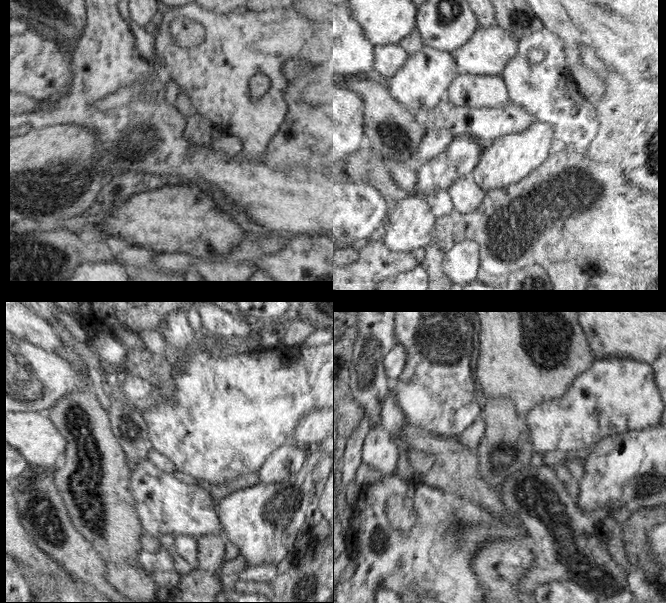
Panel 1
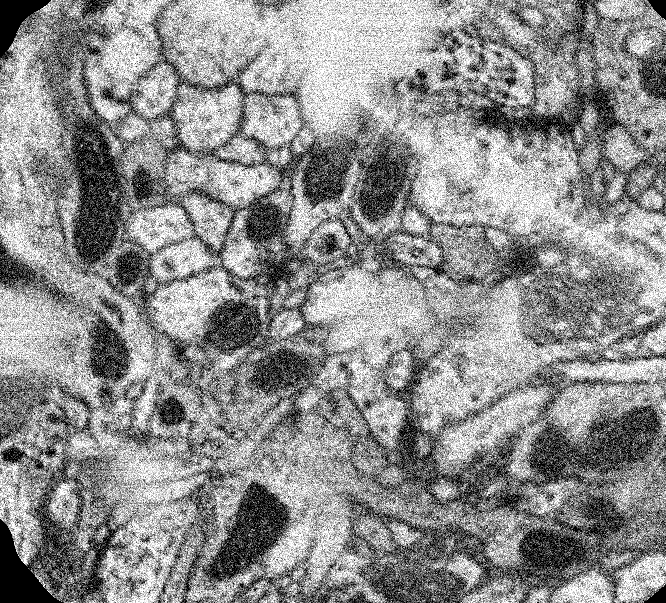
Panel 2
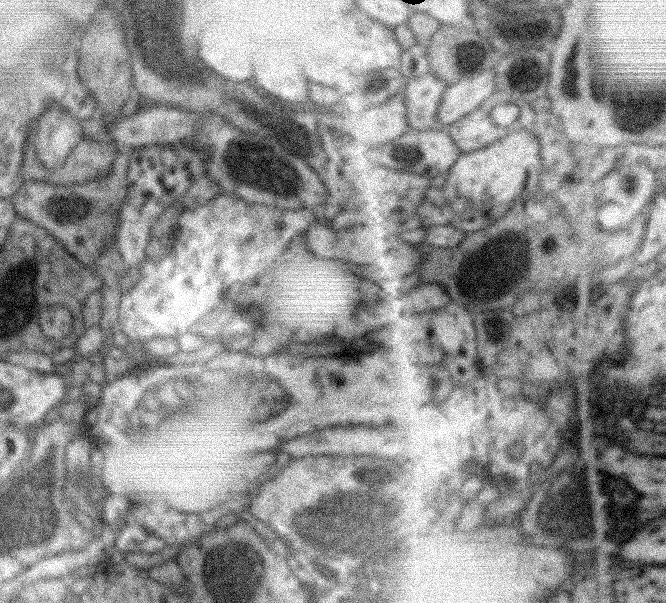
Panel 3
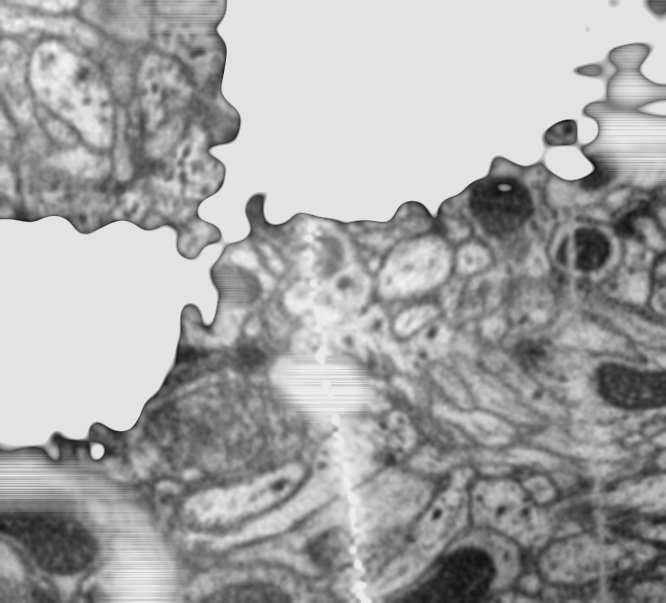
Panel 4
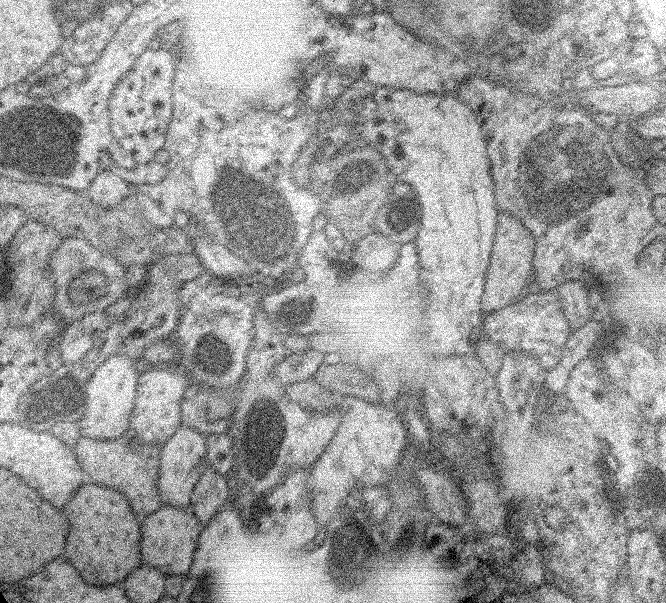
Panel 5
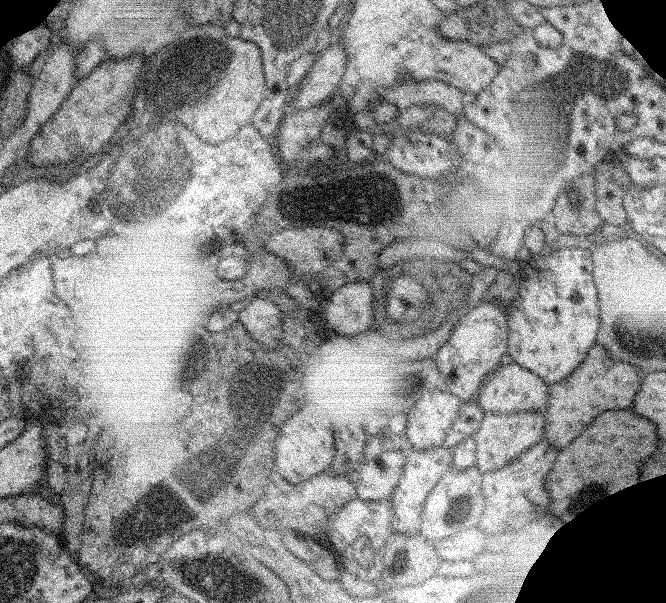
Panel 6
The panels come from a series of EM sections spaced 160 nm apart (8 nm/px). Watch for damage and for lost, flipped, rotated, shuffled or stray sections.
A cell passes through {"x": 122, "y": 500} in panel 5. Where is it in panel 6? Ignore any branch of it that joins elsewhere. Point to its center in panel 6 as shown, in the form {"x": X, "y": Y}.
{"x": 594, "y": 475}

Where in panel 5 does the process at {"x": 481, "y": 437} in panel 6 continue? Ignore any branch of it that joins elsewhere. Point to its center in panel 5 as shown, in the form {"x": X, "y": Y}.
{"x": 181, "y": 456}

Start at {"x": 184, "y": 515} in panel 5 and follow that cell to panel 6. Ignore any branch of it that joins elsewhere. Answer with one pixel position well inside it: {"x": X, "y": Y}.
{"x": 517, "y": 498}

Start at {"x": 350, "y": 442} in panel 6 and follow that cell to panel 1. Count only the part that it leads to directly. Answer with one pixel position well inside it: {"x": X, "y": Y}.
{"x": 460, "y": 158}

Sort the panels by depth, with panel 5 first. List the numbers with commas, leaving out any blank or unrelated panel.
5, 4, 2, 3, 1, 6

